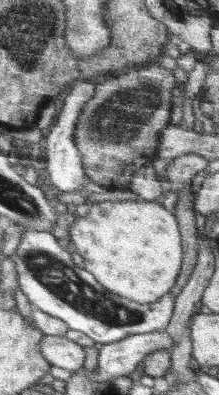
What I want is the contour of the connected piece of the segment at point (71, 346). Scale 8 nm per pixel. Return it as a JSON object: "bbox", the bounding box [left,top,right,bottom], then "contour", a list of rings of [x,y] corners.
{"bbox":[40,335,85,374],"contour":[[[64,335],[44,336],[40,342],[41,354],[51,366],[70,371],[72,374],[83,369],[85,362],[85,350]]]}

